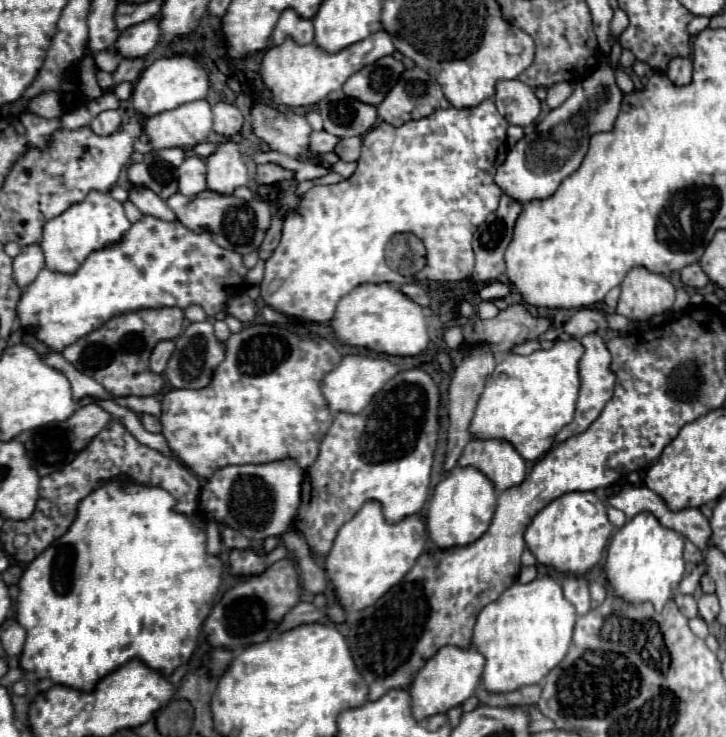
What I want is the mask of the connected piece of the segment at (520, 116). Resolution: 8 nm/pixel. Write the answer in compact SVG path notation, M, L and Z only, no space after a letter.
M520 80L498 82L494 102L500 114L514 126L530 126L542 110L534 90Z

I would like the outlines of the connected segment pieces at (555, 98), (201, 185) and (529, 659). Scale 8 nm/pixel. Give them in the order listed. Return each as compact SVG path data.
M558 82L558 84L554 84L554 86L550 86L548 88L548 98L546 98L546 104L550 106L550 108L556 108L556 106L560 106L570 94L572 94L572 90L574 90L574 86L570 84L570 82Z
M188 156L178 168L180 194L192 198L206 190L206 162L198 156Z
M542 576L530 584L512 584L478 614L474 626L472 646L486 658L480 678L484 690L508 694L528 684L542 684L546 674L566 656L576 618L574 606L564 598L554 578Z

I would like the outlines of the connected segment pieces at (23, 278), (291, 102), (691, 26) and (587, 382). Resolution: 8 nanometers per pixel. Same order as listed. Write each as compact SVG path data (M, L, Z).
M38 244L24 246L20 254L12 260L12 278L20 288L26 288L38 272L44 268L44 256Z
M378 30L376 34L370 34L368 38L352 44L350 48L344 48L338 54L326 54L318 46L298 46L294 40L286 40L280 46L272 46L266 50L262 58L262 82L270 90L274 104L288 106L288 108L308 108L320 102L320 98L328 96L334 90L340 90L342 84L362 70L364 66L380 60L382 56L388 56L394 52L392 36L384 30Z
M704 16L693 17L692 21L688 24L688 34L690 36L696 36L700 34L704 28L707 28L709 25L710 19Z
M586 334L580 342L586 350L584 350L584 356L580 360L580 394L578 394L578 404L576 404L576 416L568 426L564 426L556 434L556 442L564 442L566 438L582 434L600 416L602 408L612 398L612 390L614 390L616 374L612 374L612 368L610 368L612 356L608 354L608 348L606 348L604 340L600 338L600 334Z

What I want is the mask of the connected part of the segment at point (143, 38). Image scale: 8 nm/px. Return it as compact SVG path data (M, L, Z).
M152 18L148 22L126 28L114 42L112 50L116 50L122 58L146 58L158 44L158 38L158 18Z

